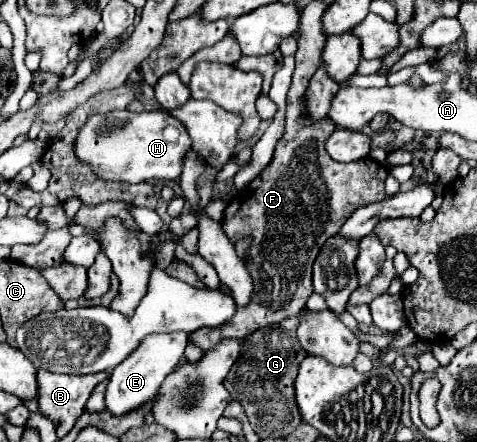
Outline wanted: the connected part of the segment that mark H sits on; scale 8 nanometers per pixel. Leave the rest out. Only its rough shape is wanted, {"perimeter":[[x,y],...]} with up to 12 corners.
{"perimeter":[[163,111],[91,115],[75,155],[99,179],[173,181],[191,149]]}

